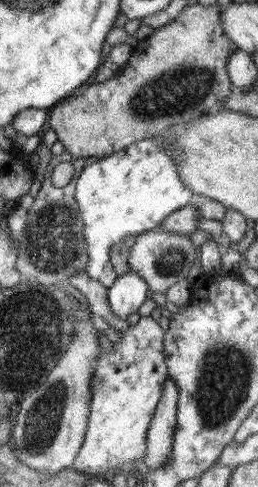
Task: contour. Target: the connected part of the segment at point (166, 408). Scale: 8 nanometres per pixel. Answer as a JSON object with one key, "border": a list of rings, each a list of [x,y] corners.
{"border":[[[167,377],[165,384],[163,384],[163,390],[161,390],[161,400],[155,408],[146,435],[145,465],[150,470],[159,470],[171,458],[177,404],[177,386],[171,378]]]}

